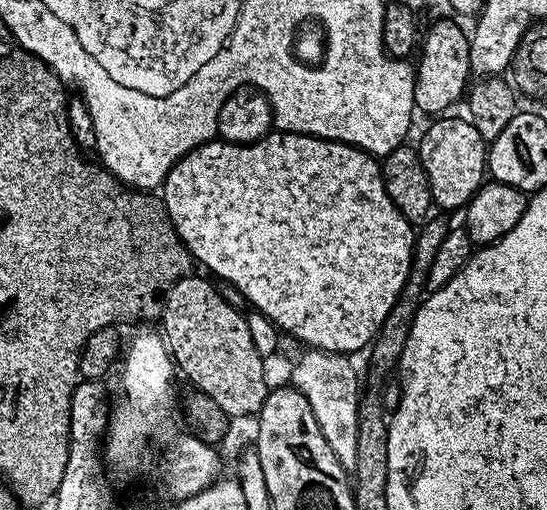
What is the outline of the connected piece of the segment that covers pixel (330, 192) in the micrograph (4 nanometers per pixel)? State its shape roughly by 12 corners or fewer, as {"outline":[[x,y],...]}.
{"outline":[[270,132],[179,159],[192,259],[284,335],[370,347],[416,235],[380,163]]}

